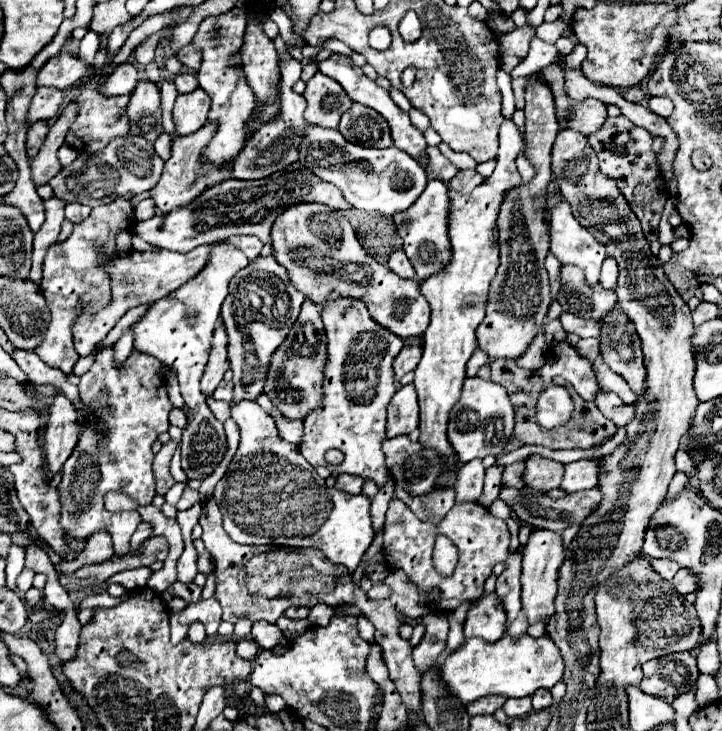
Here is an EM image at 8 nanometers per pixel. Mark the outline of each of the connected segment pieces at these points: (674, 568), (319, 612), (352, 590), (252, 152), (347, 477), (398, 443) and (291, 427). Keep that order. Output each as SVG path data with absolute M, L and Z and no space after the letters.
M650 558L648 562L654 568L654 572L660 574L664 580L672 580L674 574L680 570L680 566L676 562L672 562L672 560L654 560L654 558Z
M316 604L316 606L310 610L308 620L310 620L312 626L326 626L332 616L334 616L334 610L330 610L328 604Z
M348 574L348 584L342 584L340 586L340 604L354 604L360 608L360 612L364 616L368 616L368 620L376 626L376 642L378 646L382 648L382 654L384 654L384 662L390 670L390 680L396 684L396 690L398 694L402 696L402 704L418 714L422 710L422 688L420 688L420 682L422 682L422 674L416 670L414 662L412 662L412 644L408 640L402 640L400 638L400 620L398 620L398 610L392 606L390 600L370 600L368 594L352 580L352 576Z
M280 34L273 42L281 61L282 96L280 96L280 112L278 112L272 120L264 122L264 124L254 132L254 136L246 142L244 150L236 156L236 162L234 162L234 178L240 178L240 180L266 178L266 176L270 176L272 172L284 170L286 166L298 162L300 144L302 144L302 140L304 140L306 130L312 126L308 120L304 120L304 110L306 110L306 100L304 100L304 96L294 94L294 92L290 90L290 84L294 84L296 80L300 79L303 66L299 61L285 53L286 45Z
M340 474L336 478L336 488L344 490L348 494L360 494L364 480L360 476L352 476L352 474Z
M396 436L396 438L384 440L382 452L386 456L386 466L388 466L394 482L396 482L396 486L406 490L412 496L422 496L422 494L428 494L430 490L434 490L436 478L444 470L442 458L436 452L424 450L418 442L410 442L408 436Z
M274 408L274 412L272 412L272 418L276 420L276 426L280 428L280 436L286 440L286 442L290 442L290 444L300 444L302 442L302 422L290 422L290 420L284 420L282 416L280 416L280 412Z

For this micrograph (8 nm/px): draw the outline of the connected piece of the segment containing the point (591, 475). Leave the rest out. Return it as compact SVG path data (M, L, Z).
M578 460L572 464L566 464L564 480L562 480L562 490L566 494L576 492L576 490L586 490L598 484L596 476L596 460Z

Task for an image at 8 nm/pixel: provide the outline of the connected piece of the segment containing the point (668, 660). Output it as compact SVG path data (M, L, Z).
M677 652L650 660L642 665L642 670L644 680L640 690L664 700L672 700L684 692L694 690L700 676L696 658L690 656L690 652Z

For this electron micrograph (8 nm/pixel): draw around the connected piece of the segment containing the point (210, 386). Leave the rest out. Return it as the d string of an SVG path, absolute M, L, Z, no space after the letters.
M220 326L214 330L210 360L202 376L202 392L212 394L214 388L220 384L222 376L226 374L226 370L228 370L228 336L226 336L224 326Z

